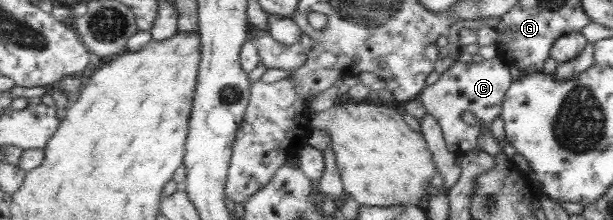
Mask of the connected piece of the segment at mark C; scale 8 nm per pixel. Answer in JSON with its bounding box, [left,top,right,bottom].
[417,55,515,157]

